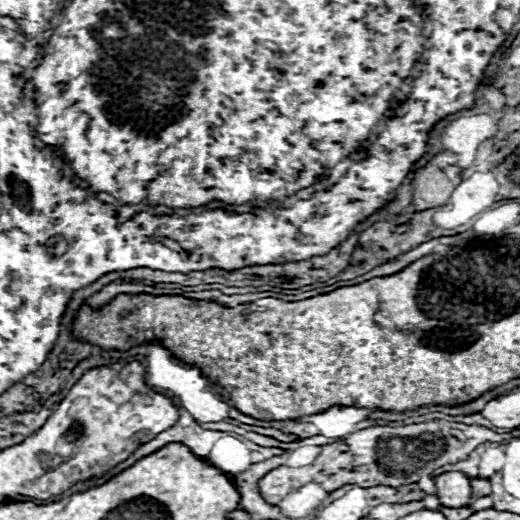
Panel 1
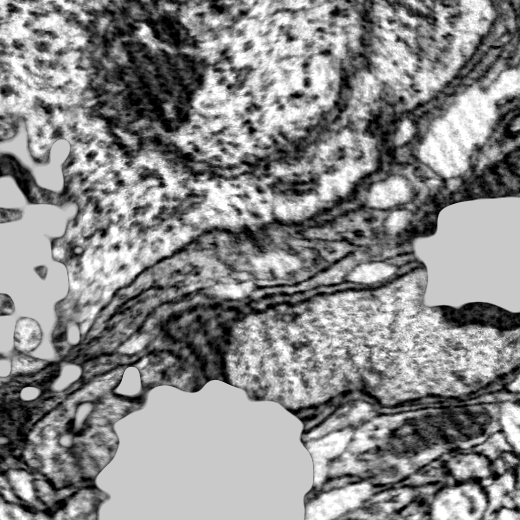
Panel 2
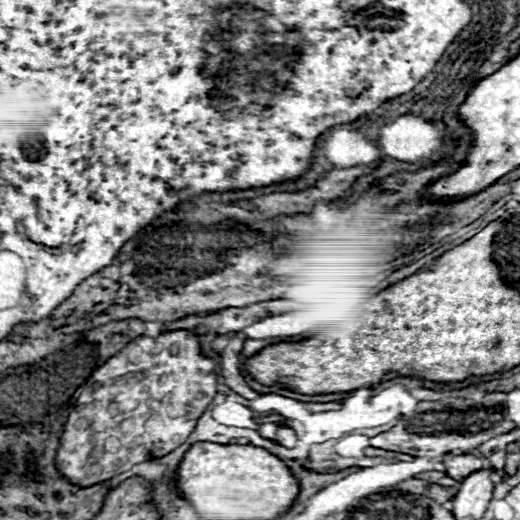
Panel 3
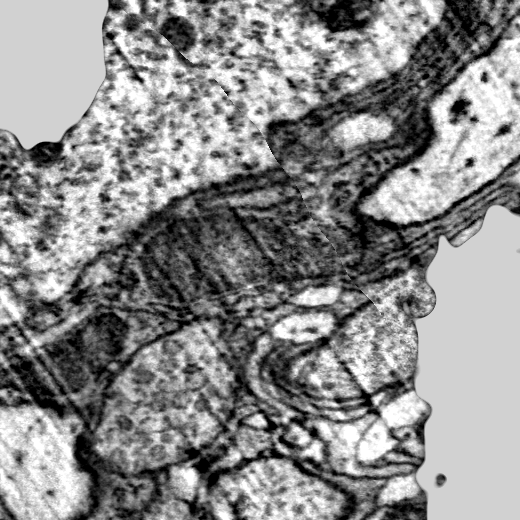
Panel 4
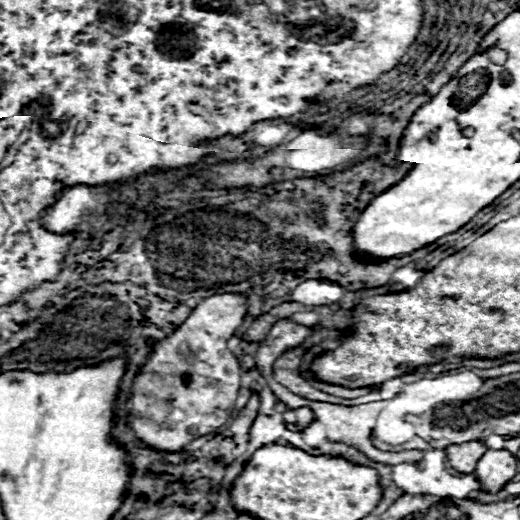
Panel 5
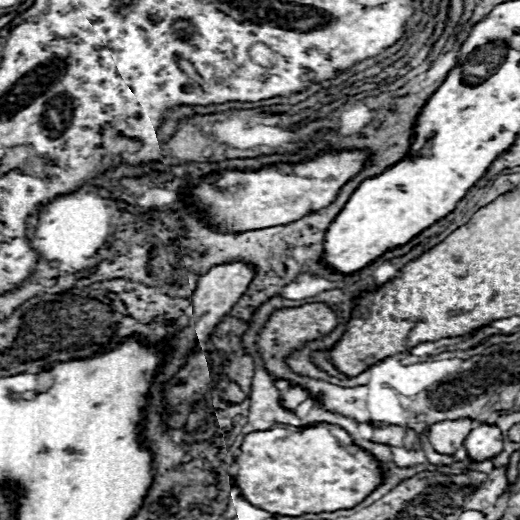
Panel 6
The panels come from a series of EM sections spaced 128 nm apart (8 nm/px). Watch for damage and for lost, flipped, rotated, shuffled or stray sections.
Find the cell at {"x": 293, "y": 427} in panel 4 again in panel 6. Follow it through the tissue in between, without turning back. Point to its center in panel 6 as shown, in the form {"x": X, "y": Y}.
{"x": 295, "y": 397}

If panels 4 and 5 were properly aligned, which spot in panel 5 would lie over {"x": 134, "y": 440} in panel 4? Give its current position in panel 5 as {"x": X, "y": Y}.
{"x": 136, "y": 432}

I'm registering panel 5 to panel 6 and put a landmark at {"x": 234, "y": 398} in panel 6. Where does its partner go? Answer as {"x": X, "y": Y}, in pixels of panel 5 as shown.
{"x": 248, "y": 411}

